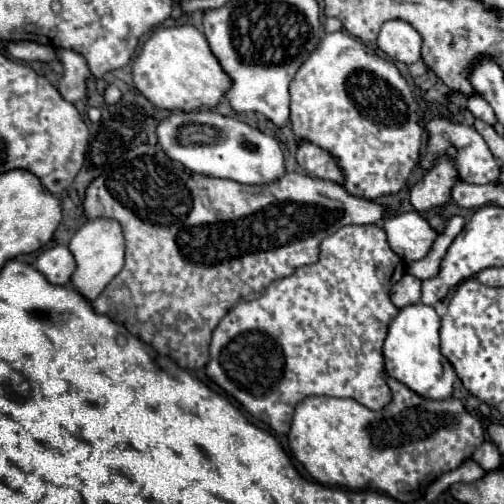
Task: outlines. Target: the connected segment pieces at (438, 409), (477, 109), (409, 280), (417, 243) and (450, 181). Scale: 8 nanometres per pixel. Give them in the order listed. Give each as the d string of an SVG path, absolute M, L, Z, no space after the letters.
M383 369L383 377L387 382L393 401L383 411L371 411L353 399L339 399L339 397L305 397L297 403L295 415L291 421L289 431L289 447L297 461L309 471L309 475L331 487L347 487L347 489L373 489L383 491L389 497L401 503L421 501L427 487L443 473L459 467L471 453L485 441L483 425L467 413L463 403L455 397L443 401L429 401L407 389L403 383L387 377Z
M471 95L471 97L469 97L467 109L473 113L475 119L481 119L481 121L485 121L485 123L489 123L489 125L495 125L495 121L497 121L491 105L489 105L483 97L479 97L479 95Z
M403 275L401 281L397 281L393 285L391 299L393 299L395 307L399 307L399 309L403 309L407 305L413 305L413 303L419 303L419 299L421 299L421 281L413 275Z
M417 211L385 219L383 229L393 251L405 261L423 259L437 239L437 231Z
M449 147L439 159L437 165L411 189L411 203L417 211L441 209L449 197L455 183L459 183L459 171L453 163L457 155L455 147Z

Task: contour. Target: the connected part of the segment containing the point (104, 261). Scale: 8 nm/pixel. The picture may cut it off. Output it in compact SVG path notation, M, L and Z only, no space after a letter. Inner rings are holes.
M95 219L87 221L71 239L69 251L77 261L77 269L71 275L73 289L83 295L87 301L95 301L99 293L109 285L109 281L121 271L125 257L125 241L121 235L121 227L115 219Z

